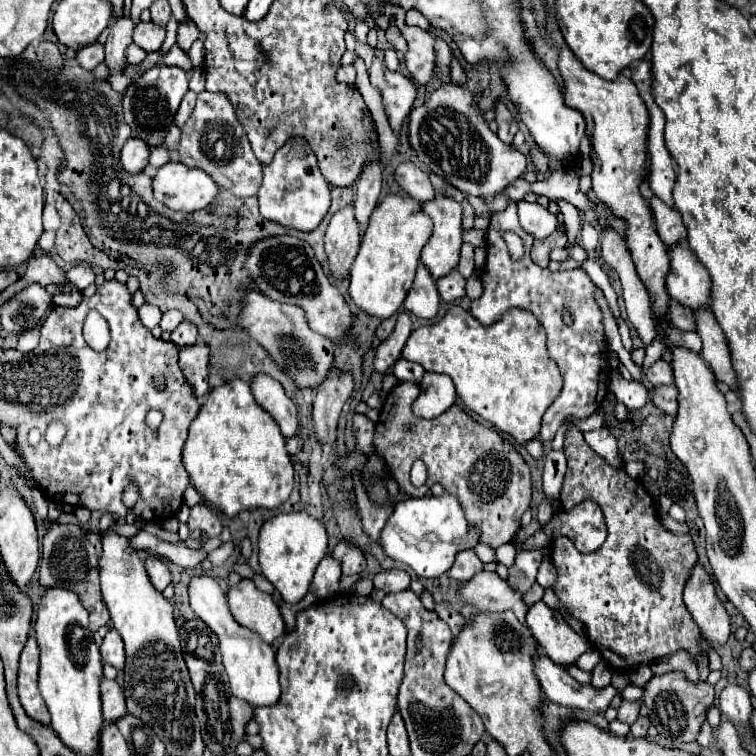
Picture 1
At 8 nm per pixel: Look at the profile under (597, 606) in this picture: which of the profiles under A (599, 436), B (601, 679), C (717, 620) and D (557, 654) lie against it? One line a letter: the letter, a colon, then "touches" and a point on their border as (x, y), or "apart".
A: touches (599, 454)
B: touches (609, 664)
C: touches (685, 604)
D: touches (588, 640)

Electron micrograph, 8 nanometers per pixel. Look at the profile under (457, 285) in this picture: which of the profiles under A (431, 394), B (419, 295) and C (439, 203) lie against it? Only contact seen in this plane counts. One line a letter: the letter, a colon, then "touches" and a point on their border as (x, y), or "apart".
A: apart
B: touches (437, 291)
C: touches (446, 273)

